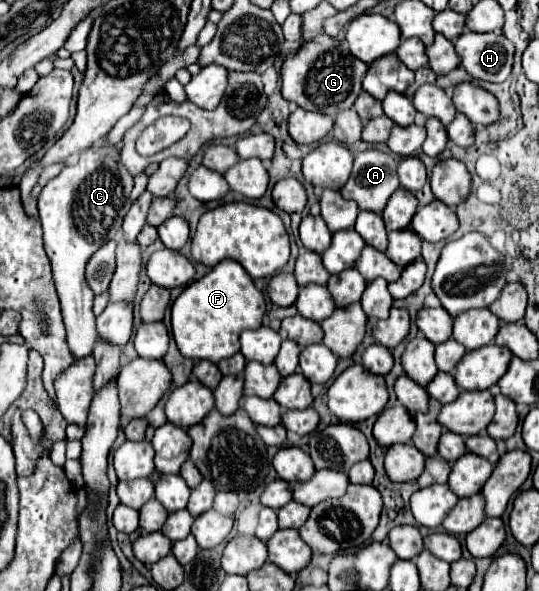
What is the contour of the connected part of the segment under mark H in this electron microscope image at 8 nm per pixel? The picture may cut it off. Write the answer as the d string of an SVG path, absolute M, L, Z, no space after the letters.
M463 32L455 40L455 50L461 56L461 66L477 80L487 80L487 82L503 82L511 74L513 66L513 52L515 46L503 36L495 32L487 34L477 34L477 32Z

